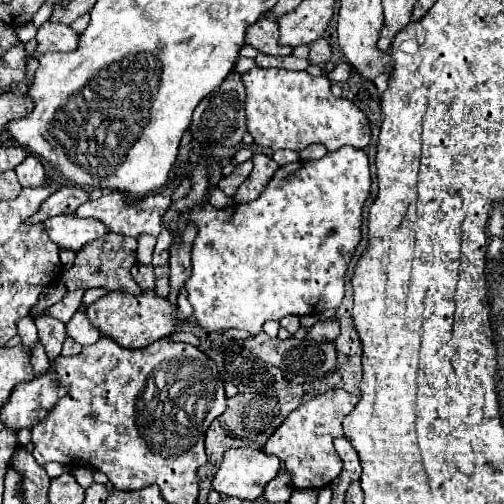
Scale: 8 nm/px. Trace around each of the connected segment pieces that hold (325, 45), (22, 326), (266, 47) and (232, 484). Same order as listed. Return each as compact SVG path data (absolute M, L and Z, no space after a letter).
M320 37L314 43L310 43L308 61L312 61L314 65L326 65L330 59L332 59L332 47L330 47L326 37Z
M32 315L22 317L22 319L16 323L16 327L18 327L18 335L20 335L20 339L22 339L22 347L24 347L24 351L32 351L32 347L38 343L34 317L32 317Z
M262 21L264 27L258 23L250 25L248 31L246 31L246 43L256 47L260 53L266 53L266 55L290 55L292 49L290 47L278 47L276 39L278 39L278 23L272 21L272 23L266 23Z
M228 449L220 467L216 469L212 487L220 495L252 501L258 499L264 491L264 485L276 477L278 467L278 457L264 455L258 449Z

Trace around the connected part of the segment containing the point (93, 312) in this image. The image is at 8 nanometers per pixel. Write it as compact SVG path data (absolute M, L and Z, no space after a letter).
M112 291L98 299L96 303L86 307L88 321L92 327L96 327L104 337L110 337L114 343L126 349L142 349L156 339L168 337L174 333L176 325L176 307L168 303L168 299L160 299L154 295L154 291L146 291L140 295L128 295L120 291Z

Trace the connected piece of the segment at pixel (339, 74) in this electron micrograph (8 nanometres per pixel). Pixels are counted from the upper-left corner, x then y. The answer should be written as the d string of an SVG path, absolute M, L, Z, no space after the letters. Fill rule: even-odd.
M338 63L338 65L334 67L334 71L330 71L326 77L328 77L330 81L346 81L346 79L350 77L350 67L348 67L346 63Z

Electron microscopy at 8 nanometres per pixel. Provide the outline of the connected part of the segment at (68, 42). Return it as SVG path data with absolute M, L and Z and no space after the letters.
M44 23L38 29L36 35L38 47L32 53L32 57L40 57L46 51L74 51L78 45L78 35L68 27L68 25L54 25L54 23Z

